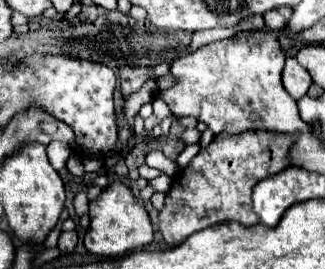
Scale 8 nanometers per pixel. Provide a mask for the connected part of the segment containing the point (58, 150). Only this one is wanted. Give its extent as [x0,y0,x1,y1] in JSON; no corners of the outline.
[47,142,69,172]

